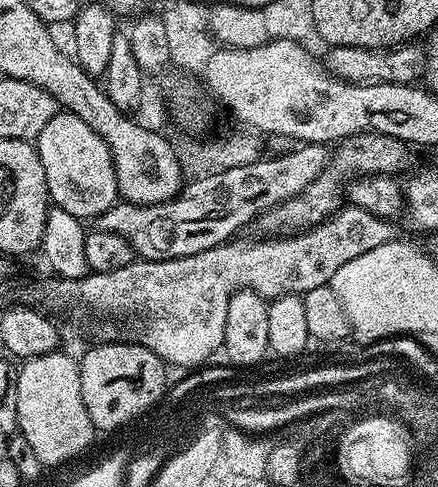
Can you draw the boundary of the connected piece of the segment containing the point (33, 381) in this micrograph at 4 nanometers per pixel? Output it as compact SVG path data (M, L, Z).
M64 350L30 356L17 373L19 394L19 435L27 438L42 466L65 464L89 448L95 429L83 406L83 390L79 390L80 363Z

